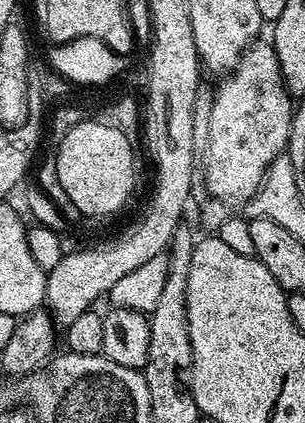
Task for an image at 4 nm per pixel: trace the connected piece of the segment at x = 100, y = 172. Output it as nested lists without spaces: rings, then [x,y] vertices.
[[[92,117],[59,139],[55,154],[60,184],[82,216],[113,215],[128,201],[133,191],[133,147],[129,139],[120,128]]]

